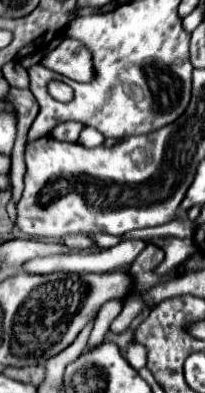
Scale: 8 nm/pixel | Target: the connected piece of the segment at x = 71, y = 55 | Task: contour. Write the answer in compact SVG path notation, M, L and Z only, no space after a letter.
M64 38L54 50L50 50L42 60L42 66L46 66L52 72L58 72L70 80L76 82L92 82L94 78L94 66L92 66L92 54L88 48L72 38Z

